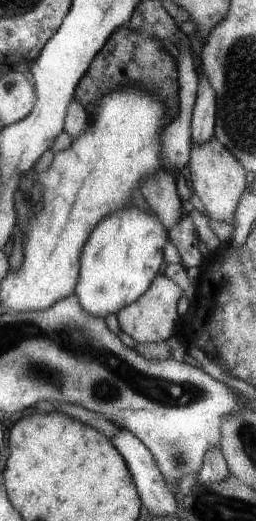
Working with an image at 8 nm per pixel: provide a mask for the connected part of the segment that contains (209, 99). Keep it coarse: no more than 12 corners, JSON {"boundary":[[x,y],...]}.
{"boundary":[[201,75],[190,125],[193,144],[214,137],[216,93]]}

